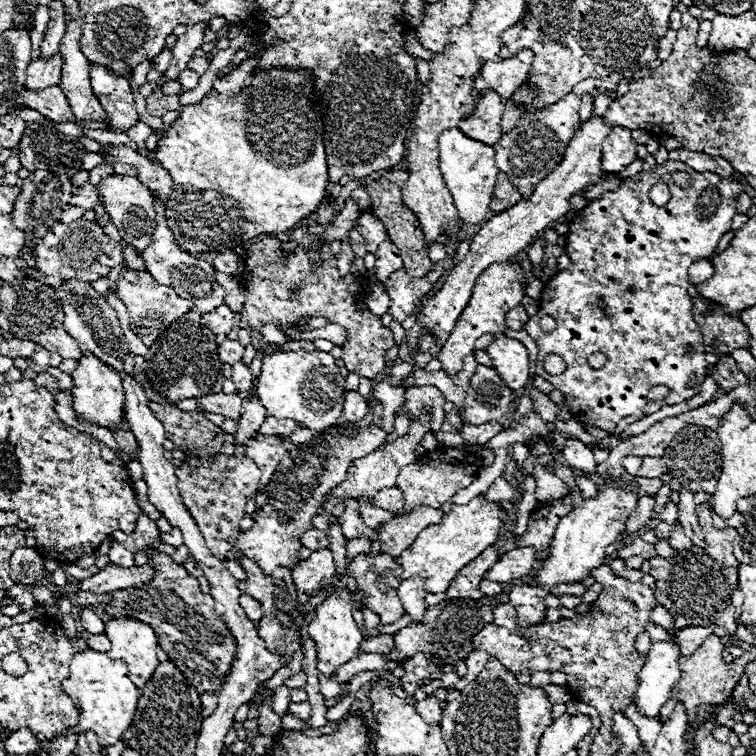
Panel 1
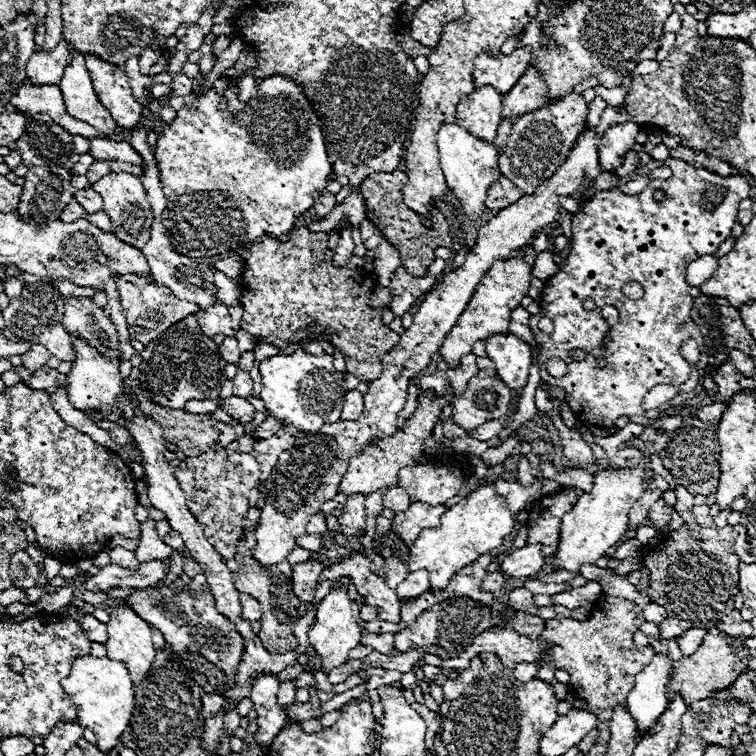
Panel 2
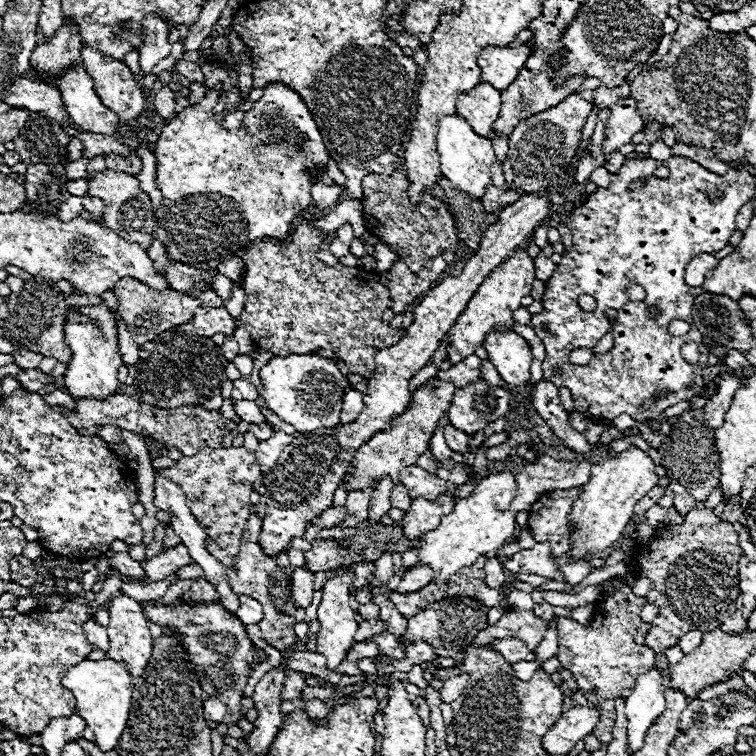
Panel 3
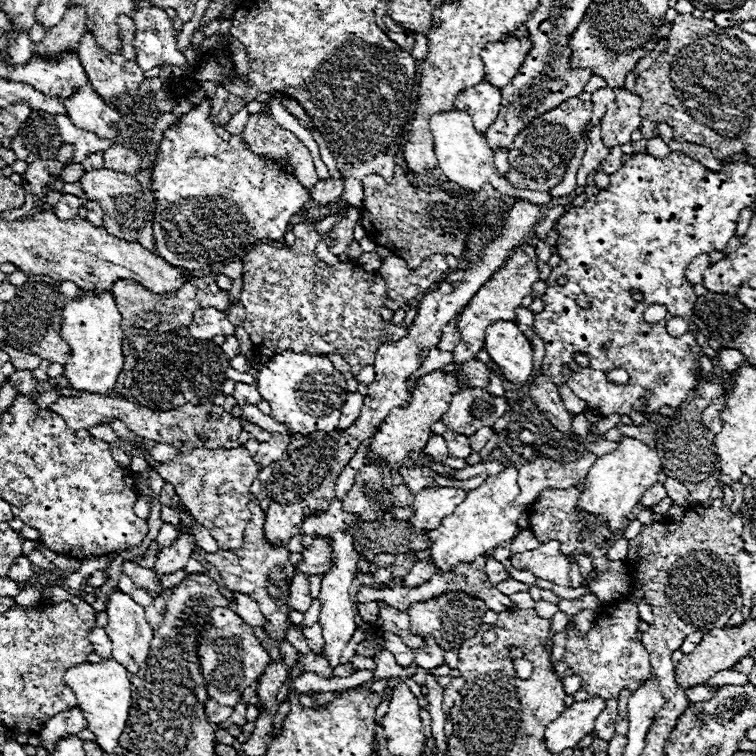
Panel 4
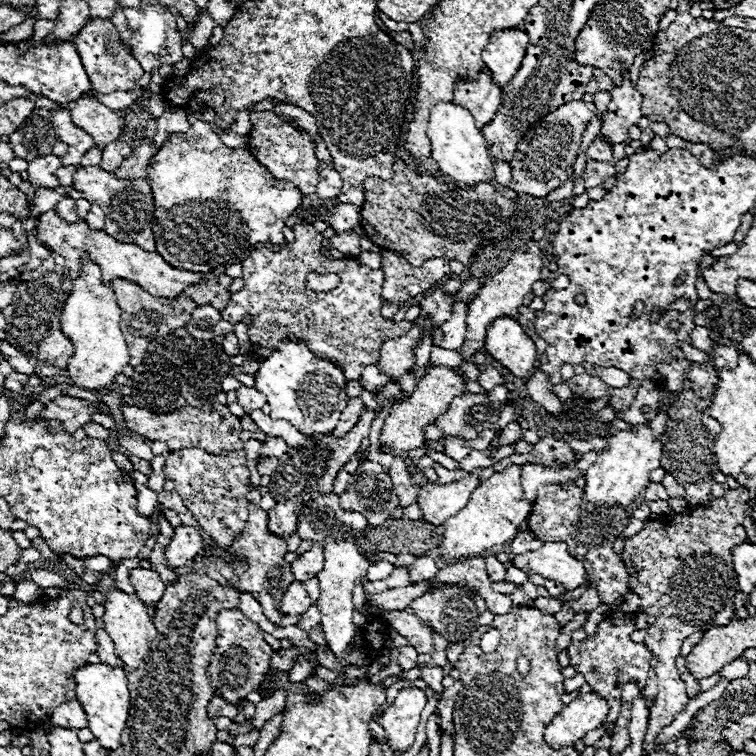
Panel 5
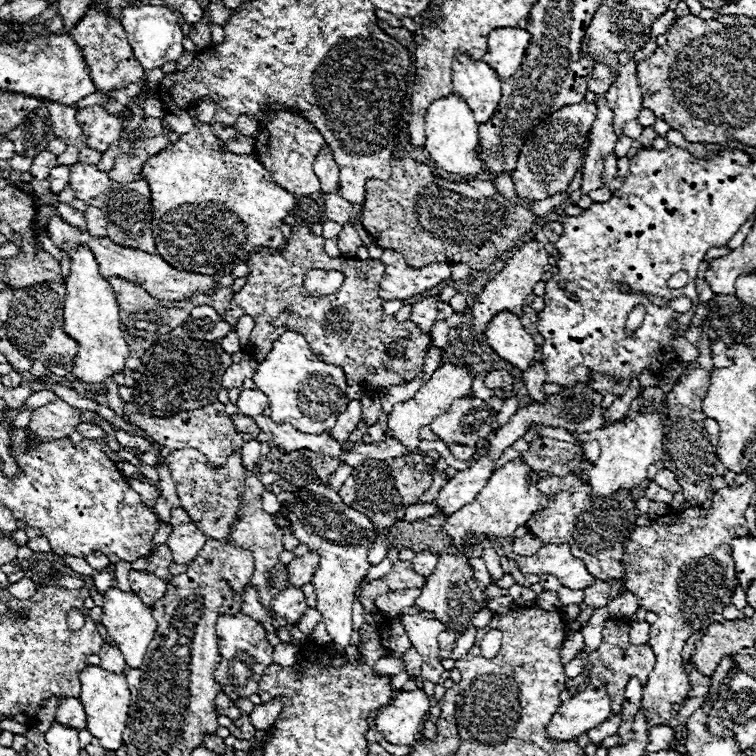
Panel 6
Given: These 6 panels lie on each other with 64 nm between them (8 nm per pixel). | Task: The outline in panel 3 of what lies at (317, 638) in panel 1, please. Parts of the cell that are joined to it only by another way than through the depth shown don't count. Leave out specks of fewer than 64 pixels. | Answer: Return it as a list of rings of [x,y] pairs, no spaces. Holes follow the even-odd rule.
[[[338,572],[336,578],[330,578],[324,584],[324,596],[318,608],[318,622],[320,622],[320,632],[318,632],[318,642],[316,642],[316,652],[326,656],[326,666],[330,670],[338,668],[340,662],[346,658],[346,652],[354,644],[354,634],[358,630],[358,622],[354,620],[354,610],[348,604],[350,598],[350,588],[352,588],[352,572]]]

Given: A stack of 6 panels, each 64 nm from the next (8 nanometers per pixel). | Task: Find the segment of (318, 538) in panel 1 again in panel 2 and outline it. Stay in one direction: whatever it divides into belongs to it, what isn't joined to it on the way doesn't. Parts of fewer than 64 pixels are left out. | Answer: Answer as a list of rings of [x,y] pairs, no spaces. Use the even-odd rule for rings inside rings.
[[[302,534],[296,538],[298,546],[300,548],[306,548],[310,552],[318,552],[320,548],[324,548],[324,540],[322,540],[322,534]]]

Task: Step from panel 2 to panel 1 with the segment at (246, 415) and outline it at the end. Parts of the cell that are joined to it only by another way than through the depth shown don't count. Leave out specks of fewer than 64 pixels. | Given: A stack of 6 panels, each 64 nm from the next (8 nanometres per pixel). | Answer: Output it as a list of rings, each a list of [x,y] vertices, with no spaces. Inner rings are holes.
[[[208,394],[208,396],[196,396],[194,398],[200,412],[202,414],[222,414],[226,418],[238,420],[240,418],[240,410],[242,410],[242,400],[236,394]]]

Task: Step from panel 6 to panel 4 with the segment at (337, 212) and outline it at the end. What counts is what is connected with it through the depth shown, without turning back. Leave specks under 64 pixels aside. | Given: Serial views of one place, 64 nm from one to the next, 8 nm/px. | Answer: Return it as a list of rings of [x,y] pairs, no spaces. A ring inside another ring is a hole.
[[[350,208],[348,214],[346,214],[346,218],[342,218],[340,222],[334,224],[334,228],[332,228],[332,232],[330,232],[330,236],[332,236],[334,242],[336,242],[334,246],[330,246],[330,252],[332,252],[332,254],[340,256],[340,254],[346,252],[346,246],[354,240],[352,230],[354,230],[356,218],[358,218],[358,210],[356,210],[356,208]]]

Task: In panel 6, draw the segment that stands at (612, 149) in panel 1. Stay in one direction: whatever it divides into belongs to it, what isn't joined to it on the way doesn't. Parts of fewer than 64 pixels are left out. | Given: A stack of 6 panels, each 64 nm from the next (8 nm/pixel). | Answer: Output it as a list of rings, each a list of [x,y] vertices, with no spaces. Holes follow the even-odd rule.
[[[624,52],[620,54],[620,68],[618,78],[610,86],[606,94],[608,106],[614,112],[612,128],[618,138],[624,136],[624,124],[636,120],[642,110],[642,92],[636,78],[636,62],[628,58]]]

